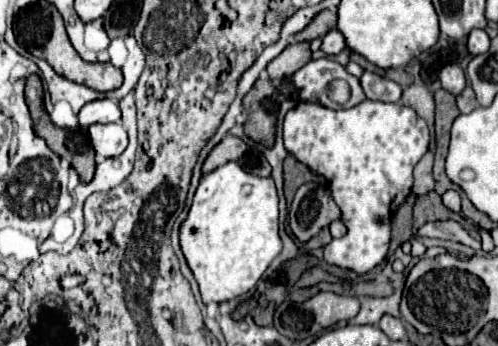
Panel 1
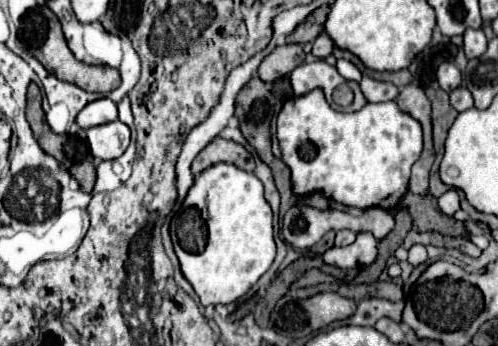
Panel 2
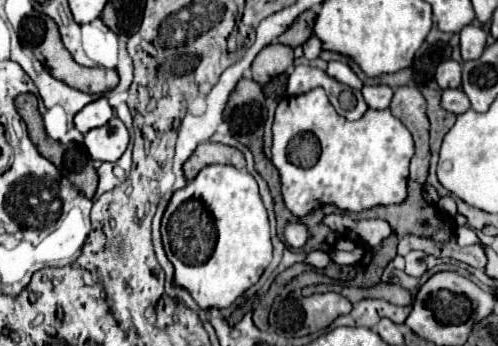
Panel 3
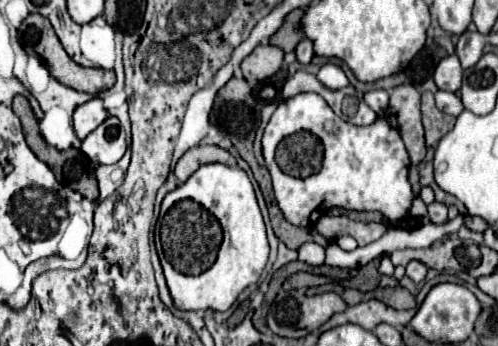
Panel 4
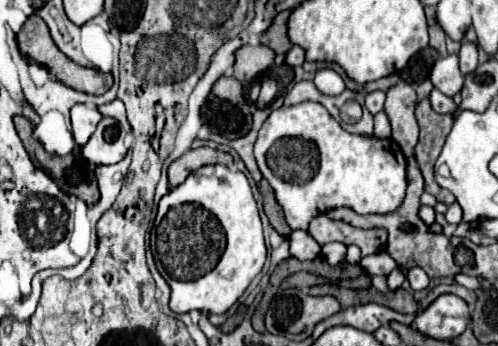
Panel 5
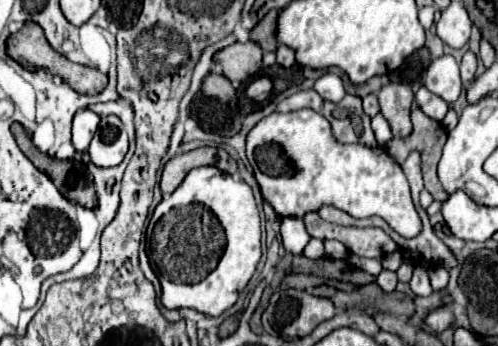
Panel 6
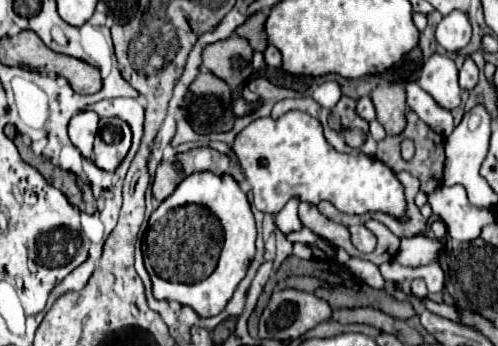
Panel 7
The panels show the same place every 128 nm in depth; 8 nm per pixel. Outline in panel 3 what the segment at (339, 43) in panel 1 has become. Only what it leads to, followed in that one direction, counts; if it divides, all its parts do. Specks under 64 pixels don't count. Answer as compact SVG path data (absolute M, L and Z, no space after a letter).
M310 36L310 38L306 40L306 44L304 44L304 58L314 60L314 58L320 56L320 52L322 52L322 44L320 44L320 40L318 40L316 36Z

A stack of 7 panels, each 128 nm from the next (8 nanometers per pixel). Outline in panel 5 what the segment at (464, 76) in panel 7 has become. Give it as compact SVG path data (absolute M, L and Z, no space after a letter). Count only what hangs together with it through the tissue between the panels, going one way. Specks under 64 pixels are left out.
M462 42L462 48L460 48L460 70L462 74L470 74L476 70L478 66L478 48L470 42Z

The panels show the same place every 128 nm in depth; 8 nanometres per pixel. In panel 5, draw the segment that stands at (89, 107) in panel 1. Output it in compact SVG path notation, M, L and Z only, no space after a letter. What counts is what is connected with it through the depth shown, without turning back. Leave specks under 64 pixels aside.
M78 104L72 108L72 136L78 146L84 146L90 140L100 120L102 120L102 114L96 108L88 108L84 104Z

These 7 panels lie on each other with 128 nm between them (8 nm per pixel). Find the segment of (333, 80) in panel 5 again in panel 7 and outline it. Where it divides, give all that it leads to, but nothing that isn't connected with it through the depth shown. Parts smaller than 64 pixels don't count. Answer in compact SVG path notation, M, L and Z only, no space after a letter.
M334 80L320 84L320 86L314 90L314 94L312 94L312 98L314 98L320 106L324 106L324 108L334 108L334 106L338 104L340 96L342 96L342 94L340 94L340 86L338 86Z

